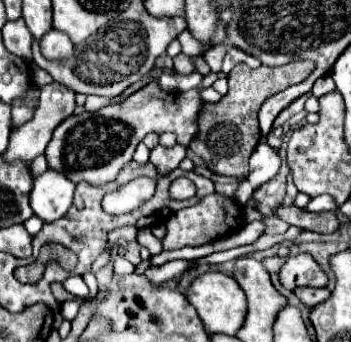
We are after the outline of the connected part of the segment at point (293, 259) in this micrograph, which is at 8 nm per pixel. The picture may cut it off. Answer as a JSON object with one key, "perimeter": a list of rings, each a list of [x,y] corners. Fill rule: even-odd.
{"perimeter":[[[298,253],[290,255],[280,269],[280,281],[286,289],[296,289],[296,287],[326,287],[328,277],[320,269],[320,265],[314,261],[312,255],[308,253]]]}

